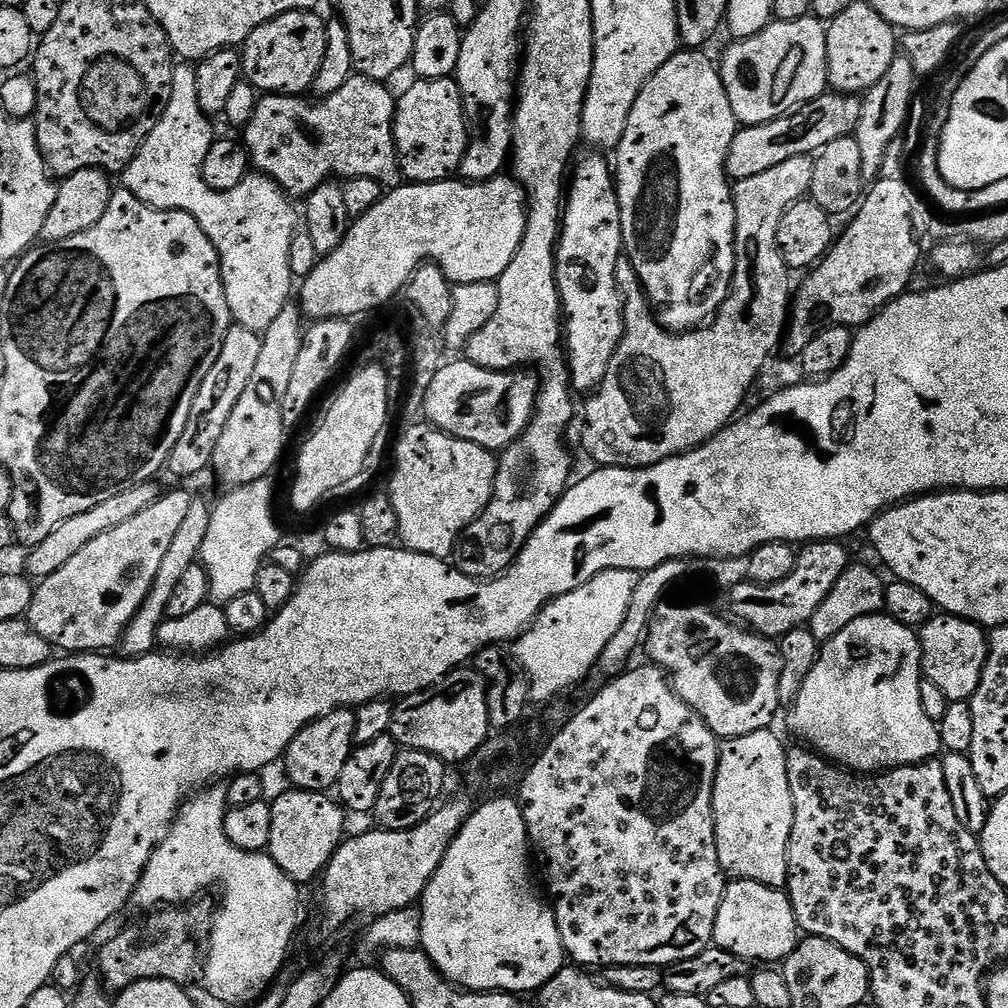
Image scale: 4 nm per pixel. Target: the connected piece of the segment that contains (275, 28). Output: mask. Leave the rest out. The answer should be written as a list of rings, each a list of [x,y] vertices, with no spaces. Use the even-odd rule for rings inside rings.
[[[315,11],[287,12],[262,26],[255,28],[242,45],[244,58],[243,79],[260,94],[278,96],[305,95],[322,70],[322,58],[326,58],[325,17]]]

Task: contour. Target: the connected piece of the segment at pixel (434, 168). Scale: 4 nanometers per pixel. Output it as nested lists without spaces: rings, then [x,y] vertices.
[[[417,79],[404,93],[399,93],[396,102],[396,153],[400,156],[400,170],[403,179],[417,184],[433,184],[436,180],[447,180],[453,174],[459,173],[460,163],[468,145],[470,129],[464,118],[464,107],[460,97],[460,87],[455,79],[421,80]]]

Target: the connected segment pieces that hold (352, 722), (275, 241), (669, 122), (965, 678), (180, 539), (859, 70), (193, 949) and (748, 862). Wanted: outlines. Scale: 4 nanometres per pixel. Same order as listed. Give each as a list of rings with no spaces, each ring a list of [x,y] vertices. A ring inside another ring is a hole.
[[[340,709],[324,715],[295,736],[284,755],[286,774],[295,789],[303,792],[331,791],[342,774],[355,745],[356,714],[353,709]]]
[[[174,71],[170,103],[166,105],[158,126],[150,130],[150,138],[142,142],[138,154],[124,169],[122,186],[125,191],[134,194],[147,205],[156,209],[185,212],[194,218],[194,222],[198,222],[198,226],[202,226],[206,238],[214,242],[214,250],[218,250],[220,255],[226,302],[230,306],[233,321],[246,330],[263,334],[270,322],[274,322],[274,318],[278,318],[278,314],[282,314],[282,310],[289,307],[288,295],[291,292],[293,295],[294,292],[294,277],[290,270],[290,242],[298,234],[298,208],[297,205],[296,208],[292,205],[295,203],[288,193],[283,192],[269,176],[250,174],[241,184],[234,186],[234,190],[225,192],[216,192],[206,186],[202,166],[206,162],[206,154],[210,154],[214,139],[212,124],[213,121],[202,110],[202,106],[198,106],[195,71]]]
[[[680,50],[646,82],[642,94],[638,94],[638,102],[634,102],[634,110],[630,110],[630,118],[626,122],[626,130],[622,134],[620,144],[614,149],[614,179],[622,218],[623,255],[628,257],[628,261],[640,275],[640,285],[648,296],[648,303],[651,304],[653,312],[656,313],[657,322],[669,332],[691,332],[693,328],[707,325],[718,309],[728,301],[728,293],[732,290],[736,269],[736,211],[732,201],[733,185],[724,167],[726,154],[730,154],[730,142],[734,142],[737,131],[738,121],[730,106],[730,98],[726,94],[726,86],[720,76],[717,61],[706,58],[700,50]]]
[[[947,614],[933,615],[932,621],[925,624],[918,632],[920,638],[920,667],[923,679],[934,682],[942,694],[946,694],[949,702],[953,700],[971,701],[972,696],[978,690],[978,682],[982,682],[982,670],[986,666],[988,657],[988,636],[985,629],[972,620],[964,620],[960,616]]]
[[[200,498],[193,499],[190,511],[186,514],[186,519],[181,523],[180,528],[174,534],[174,539],[170,542],[170,547],[166,549],[166,558],[162,558],[162,567],[158,570],[158,578],[154,580],[154,586],[148,591],[146,602],[138,610],[138,614],[128,623],[122,637],[123,655],[128,658],[135,658],[153,651],[152,647],[157,647],[156,629],[168,615],[170,598],[174,595],[174,589],[178,586],[178,581],[190,570],[190,566],[197,563],[202,550],[202,542],[206,542],[206,530],[210,530],[210,520],[212,518],[212,508],[206,501]]]
[[[858,2],[827,25],[828,88],[833,92],[867,94],[890,70],[898,55],[898,32],[874,6]]]
[[[168,906],[163,910],[152,910],[147,913],[145,920],[140,920],[137,924],[132,924],[129,928],[124,928],[113,940],[108,940],[104,944],[104,949],[100,952],[100,972],[99,979],[103,987],[123,990],[132,984],[137,984],[143,980],[169,980],[175,984],[192,986],[192,983],[199,981],[202,976],[202,948],[196,945],[196,932],[192,927],[196,920],[188,912],[180,912],[179,907]]]
[[[765,730],[762,732],[755,732],[754,734],[746,734],[745,736],[734,736],[725,739],[720,745],[720,757],[718,758],[718,770],[716,771],[716,777],[714,778],[714,798],[712,799],[712,809],[714,810],[714,818],[716,820],[716,841],[718,842],[718,862],[722,862],[722,870],[729,876],[738,880],[753,880],[759,884],[765,884],[771,888],[783,889],[788,882],[788,843],[790,842],[790,830],[794,826],[794,802],[792,801],[792,795],[790,794],[790,782],[788,781],[788,775],[786,774],[786,758],[788,753],[786,751],[786,744],[783,744],[778,737],[775,736],[775,731]]]

